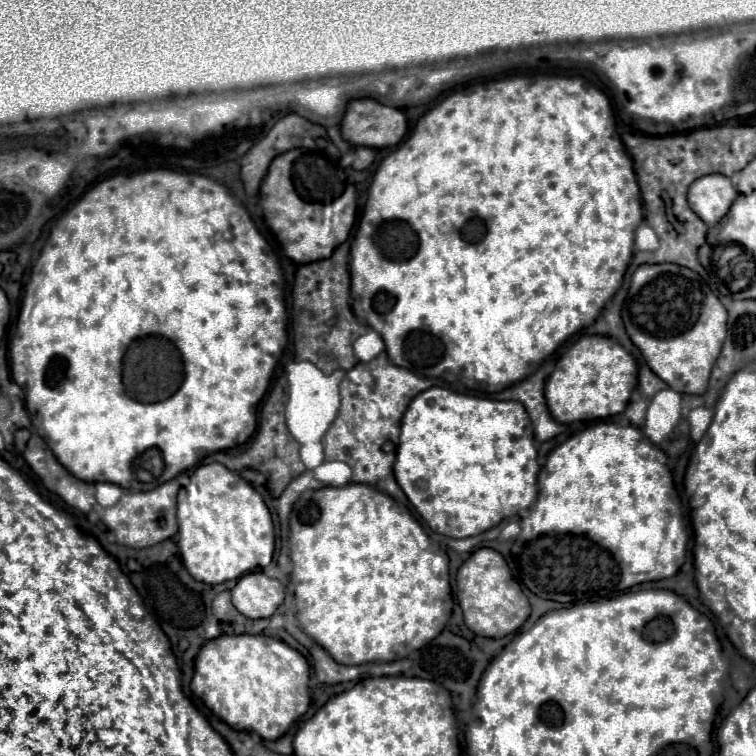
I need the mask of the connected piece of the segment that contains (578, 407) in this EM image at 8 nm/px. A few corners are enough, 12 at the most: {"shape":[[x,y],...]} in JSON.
{"shape":[[584,335],[556,362],[546,404],[558,422],[626,408],[638,366]]}

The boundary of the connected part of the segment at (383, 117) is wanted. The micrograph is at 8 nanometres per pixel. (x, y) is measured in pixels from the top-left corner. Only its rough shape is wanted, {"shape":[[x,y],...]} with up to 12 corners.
{"shape":[[372,98],[352,100],[342,136],[352,146],[396,146],[406,116]]}

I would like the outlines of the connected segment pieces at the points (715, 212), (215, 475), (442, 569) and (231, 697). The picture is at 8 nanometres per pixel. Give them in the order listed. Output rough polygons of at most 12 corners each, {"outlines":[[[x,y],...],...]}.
{"outlines":[[[724,174],[688,188],[690,208],[714,226],[738,190]],[[218,462],[178,492],[182,562],[222,584],[272,562],[262,496]],[[368,484],[290,516],[298,626],[392,662],[453,608],[448,556]],[[264,634],[202,646],[190,688],[278,740],[310,706],[306,658]]]}

